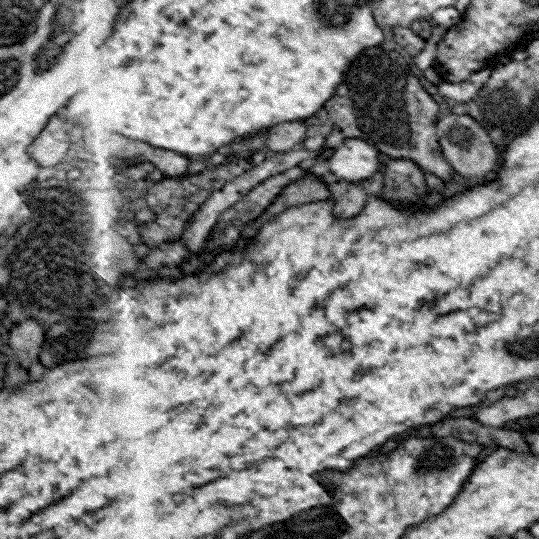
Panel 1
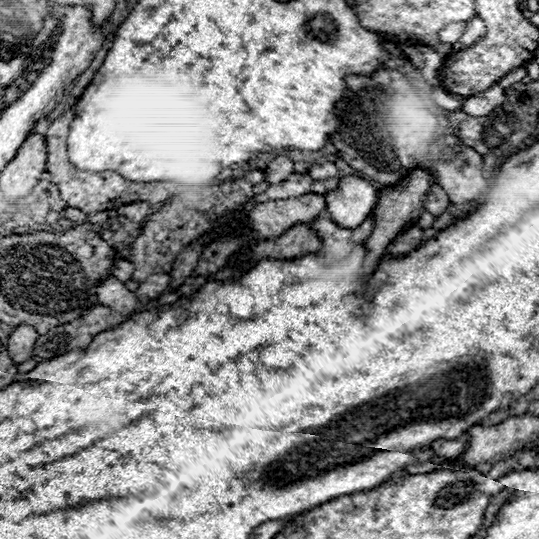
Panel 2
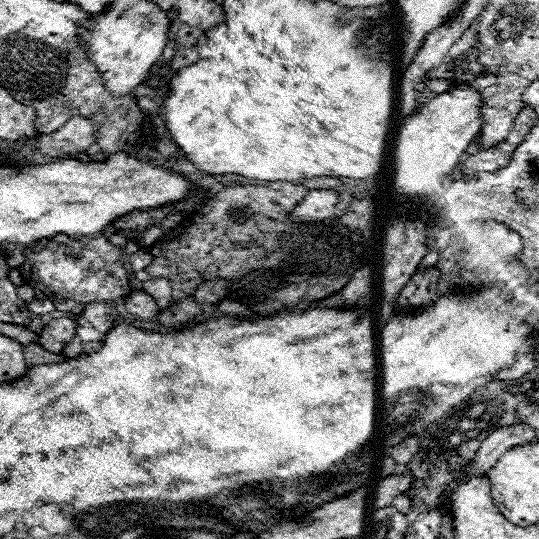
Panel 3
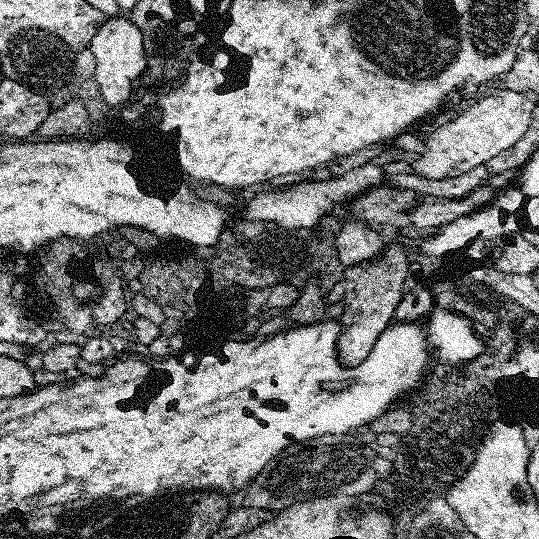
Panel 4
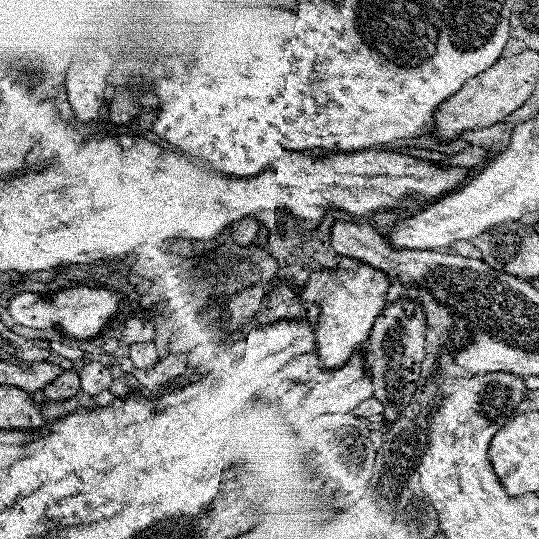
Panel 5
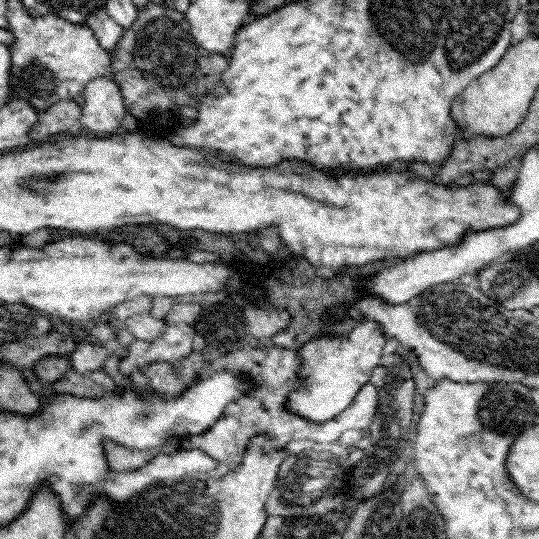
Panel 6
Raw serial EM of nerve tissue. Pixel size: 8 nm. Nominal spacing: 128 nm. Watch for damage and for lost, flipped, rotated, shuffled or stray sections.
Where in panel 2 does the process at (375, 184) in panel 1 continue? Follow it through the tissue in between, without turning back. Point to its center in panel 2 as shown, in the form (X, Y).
(337, 245)

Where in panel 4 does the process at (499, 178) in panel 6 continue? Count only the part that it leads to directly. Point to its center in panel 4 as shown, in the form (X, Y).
(452, 188)

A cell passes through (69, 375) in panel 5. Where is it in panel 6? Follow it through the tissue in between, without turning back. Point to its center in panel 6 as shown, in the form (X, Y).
(49, 370)

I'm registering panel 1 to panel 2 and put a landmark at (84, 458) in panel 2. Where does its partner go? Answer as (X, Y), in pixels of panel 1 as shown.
(95, 475)

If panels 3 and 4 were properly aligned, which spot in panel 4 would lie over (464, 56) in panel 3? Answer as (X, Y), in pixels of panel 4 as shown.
(502, 75)

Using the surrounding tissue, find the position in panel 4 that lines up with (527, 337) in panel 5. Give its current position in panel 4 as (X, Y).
(526, 345)

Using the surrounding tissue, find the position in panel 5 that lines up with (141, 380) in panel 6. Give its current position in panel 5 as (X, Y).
(141, 416)

